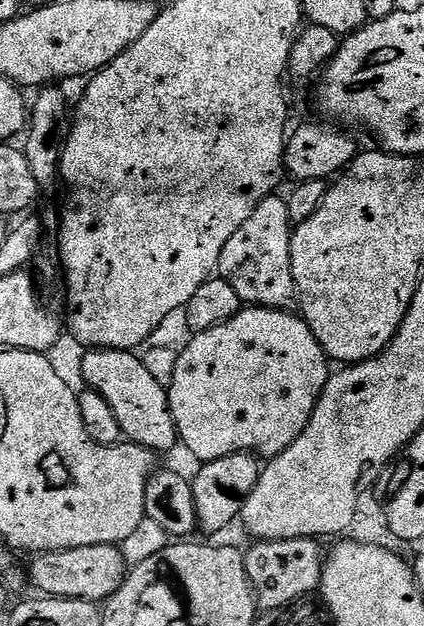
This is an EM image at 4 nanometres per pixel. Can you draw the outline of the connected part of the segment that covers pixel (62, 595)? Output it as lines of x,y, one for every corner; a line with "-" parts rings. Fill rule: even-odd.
92,545
67,551
48,551
35,554
31,559
34,560
31,561
30,567
28,566
29,582
32,587
34,583
35,589
38,590
35,592
55,599
83,599
89,603
101,604
111,595
116,594
128,574
126,558
122,556
121,546
118,545

